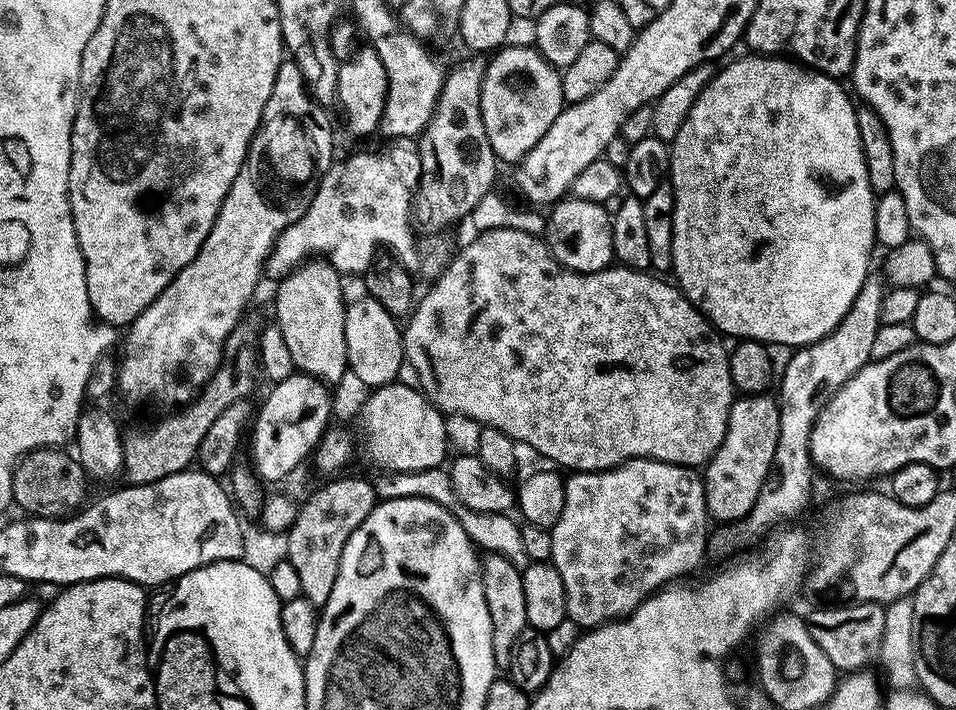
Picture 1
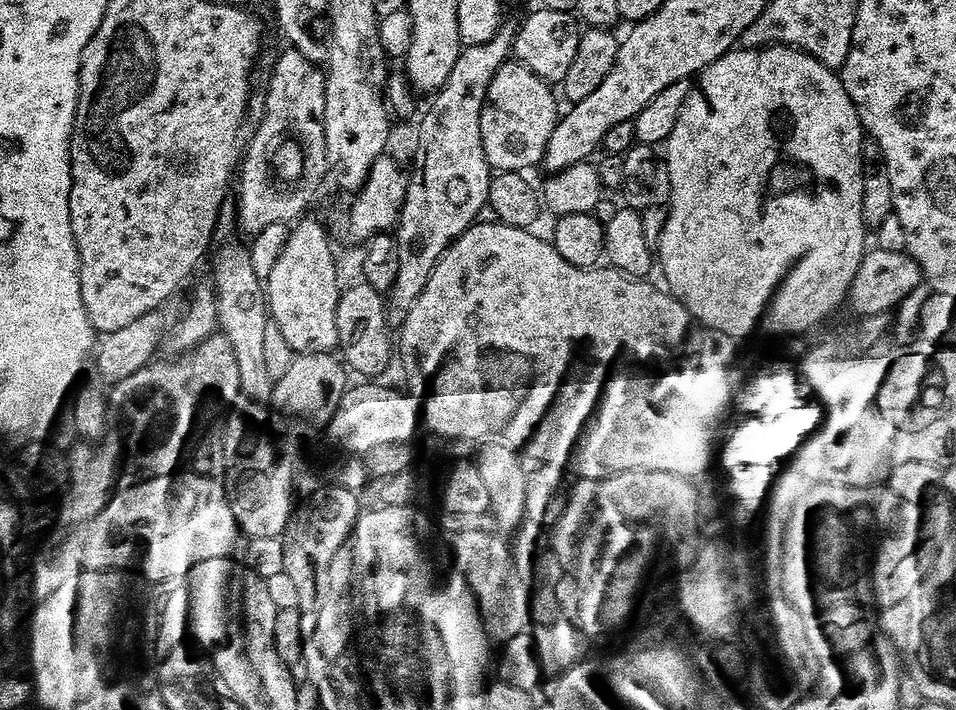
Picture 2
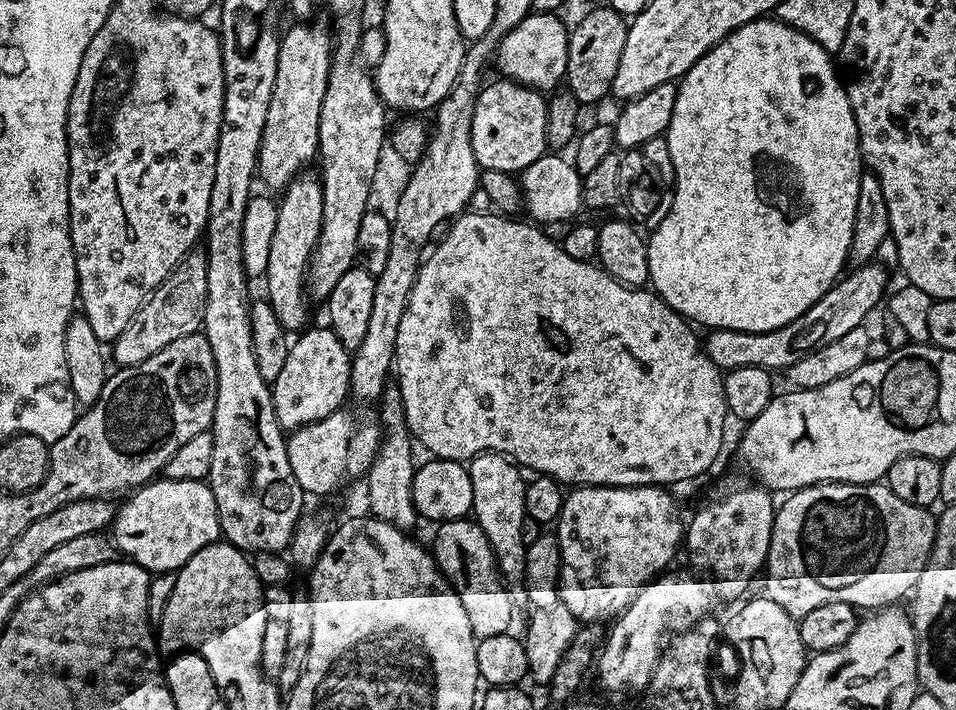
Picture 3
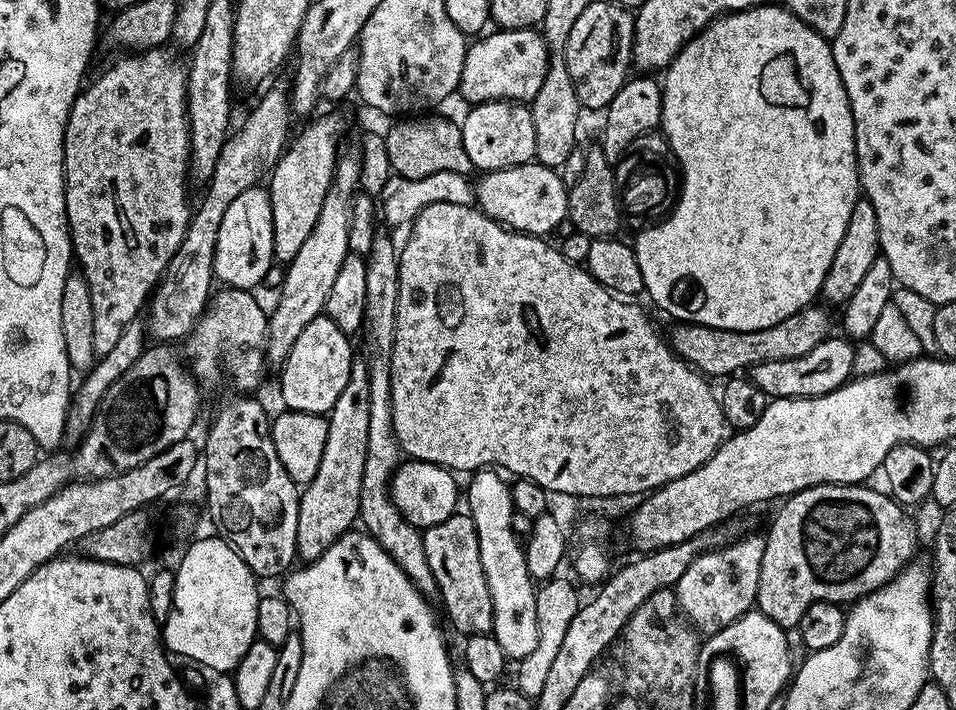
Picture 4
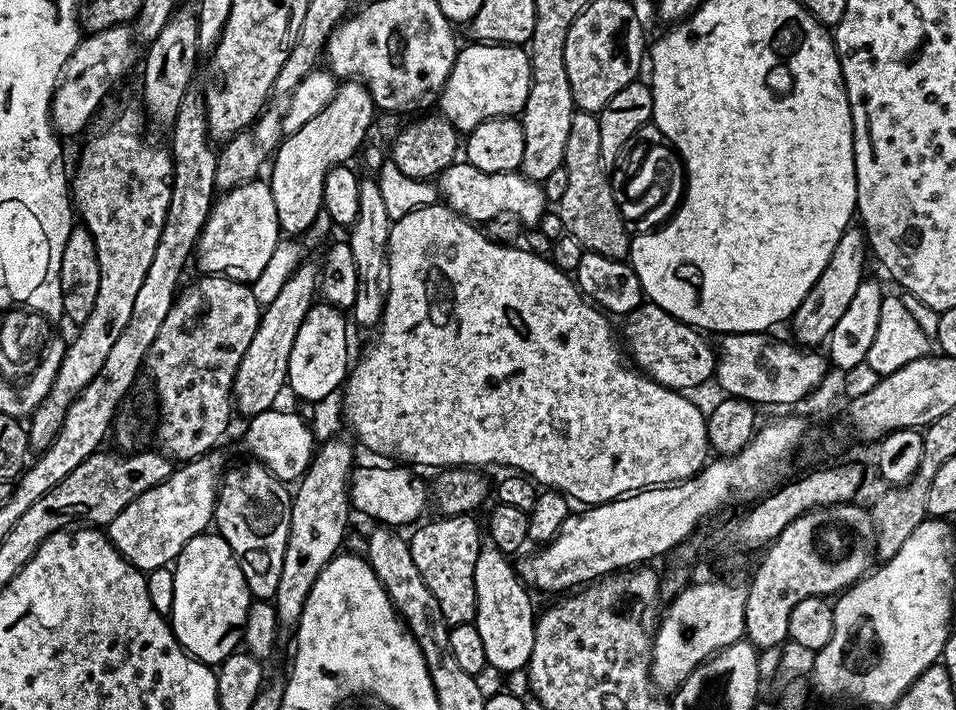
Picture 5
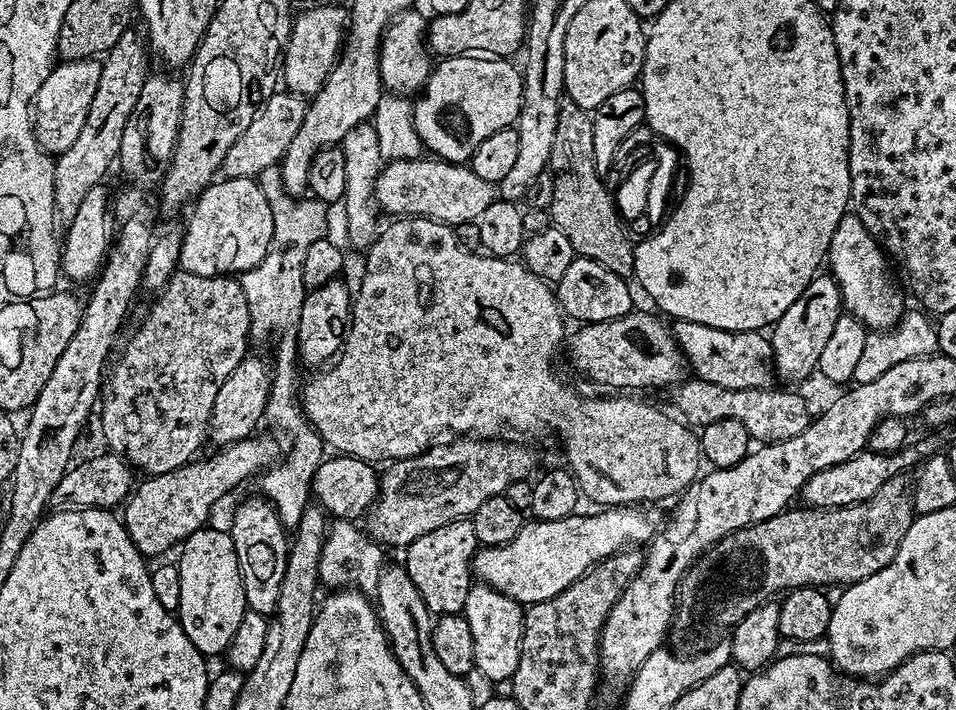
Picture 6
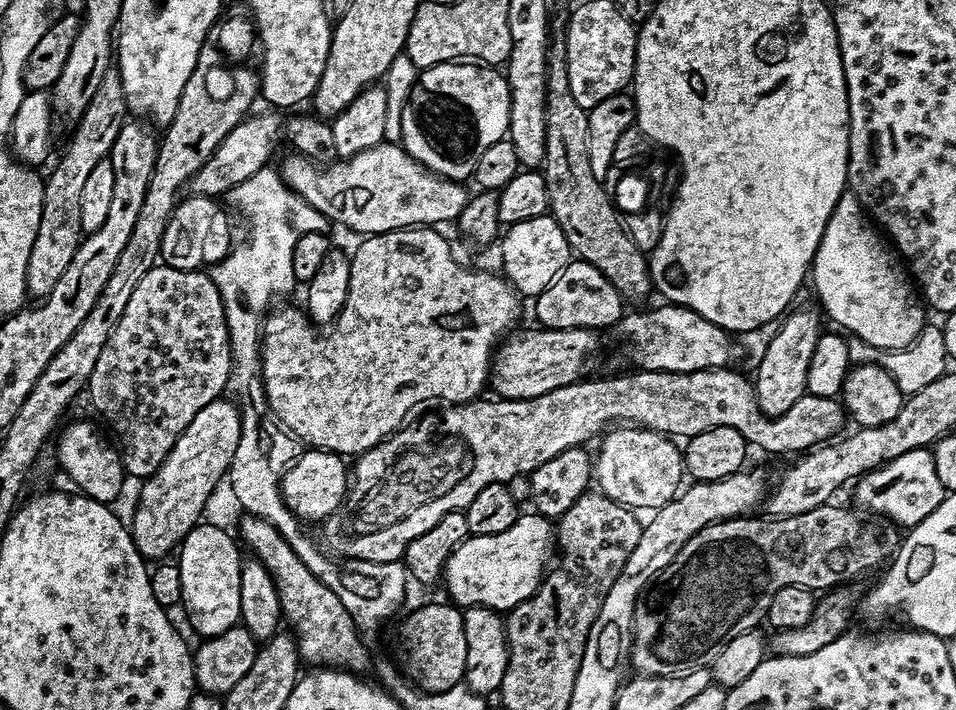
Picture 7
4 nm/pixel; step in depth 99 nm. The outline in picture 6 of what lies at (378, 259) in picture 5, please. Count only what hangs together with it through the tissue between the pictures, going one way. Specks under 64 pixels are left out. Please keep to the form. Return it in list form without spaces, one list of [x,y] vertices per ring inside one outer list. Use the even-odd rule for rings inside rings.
[[[371,123],[354,126],[354,130],[346,134],[342,147],[346,158],[346,190],[342,201],[344,228],[348,231],[348,240],[354,247],[367,250],[371,248],[382,228],[382,223],[380,224],[382,212],[375,199],[376,183],[380,177],[380,170],[386,162],[382,158],[378,136]]]

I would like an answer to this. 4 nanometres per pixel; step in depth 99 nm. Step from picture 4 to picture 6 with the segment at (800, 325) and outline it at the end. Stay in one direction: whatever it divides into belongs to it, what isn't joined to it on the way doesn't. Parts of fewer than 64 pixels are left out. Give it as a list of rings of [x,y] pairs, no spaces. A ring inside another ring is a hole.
[[[633,310],[622,318],[593,324],[581,323],[573,336],[571,333],[566,356],[568,352],[573,366],[586,379],[605,384],[608,390],[671,389],[683,384],[690,376],[688,359],[678,346],[671,327],[667,323],[664,325],[665,321],[655,311],[652,312]]]

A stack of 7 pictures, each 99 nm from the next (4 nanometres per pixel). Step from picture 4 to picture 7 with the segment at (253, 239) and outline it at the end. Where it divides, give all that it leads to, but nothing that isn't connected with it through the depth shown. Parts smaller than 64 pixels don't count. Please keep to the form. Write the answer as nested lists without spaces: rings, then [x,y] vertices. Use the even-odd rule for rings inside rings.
[[[185,195],[173,210],[170,222],[166,224],[163,263],[178,270],[195,272],[217,264],[223,256],[227,256],[234,239],[232,240],[232,228],[228,225],[228,216],[223,207],[225,205],[219,199],[210,196]]]

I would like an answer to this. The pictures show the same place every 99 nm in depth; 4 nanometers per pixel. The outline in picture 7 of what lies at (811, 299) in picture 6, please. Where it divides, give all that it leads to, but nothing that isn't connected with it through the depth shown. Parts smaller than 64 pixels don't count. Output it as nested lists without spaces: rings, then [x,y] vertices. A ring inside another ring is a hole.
[[[815,307],[813,308],[800,308],[797,312],[789,311],[779,321],[779,328],[771,339],[766,354],[760,363],[755,365],[754,383],[758,406],[762,406],[762,410],[768,416],[786,414],[786,410],[790,410],[790,406],[794,406],[794,402],[798,402],[798,398],[805,396],[808,391],[807,375],[810,362],[822,335],[820,328],[822,316]]]

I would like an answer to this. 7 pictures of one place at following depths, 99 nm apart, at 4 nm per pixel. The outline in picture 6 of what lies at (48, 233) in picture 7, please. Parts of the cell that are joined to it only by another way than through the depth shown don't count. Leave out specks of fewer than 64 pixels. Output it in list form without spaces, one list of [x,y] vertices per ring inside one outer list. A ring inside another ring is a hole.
[[[133,26],[125,30],[122,38],[118,38],[118,42],[114,42],[112,49],[103,57],[98,88],[87,111],[86,122],[70,148],[55,157],[54,206],[57,221],[67,222],[74,218],[78,206],[82,206],[86,199],[86,193],[94,186],[105,183],[104,175],[108,167],[111,164],[113,167],[119,157],[126,121],[130,119],[134,105],[138,102],[138,94],[150,75],[148,56],[150,60],[147,35],[139,27]]]

